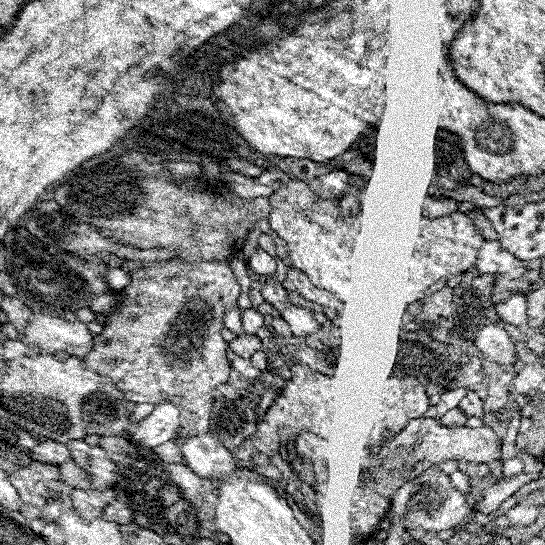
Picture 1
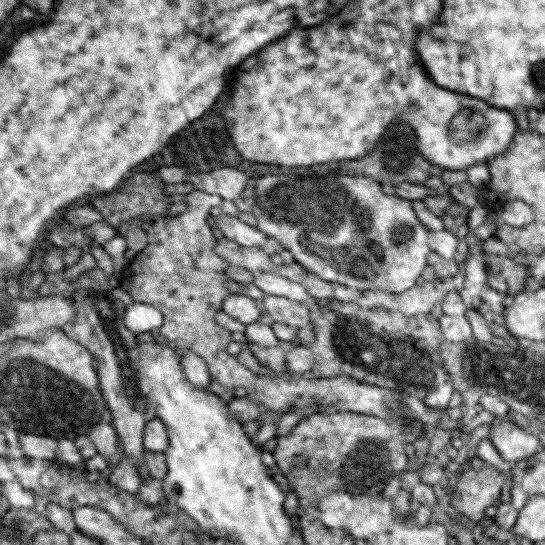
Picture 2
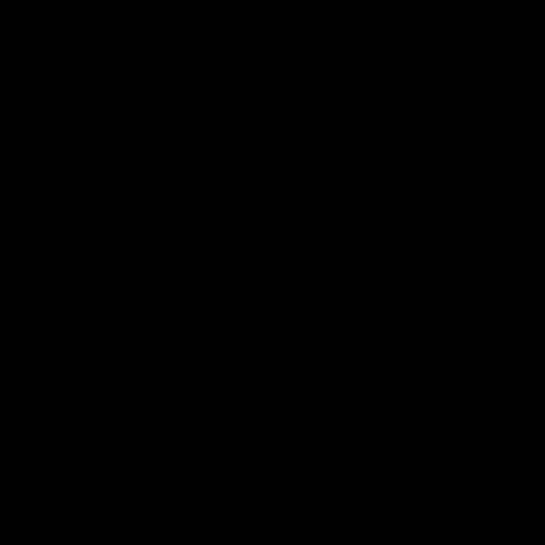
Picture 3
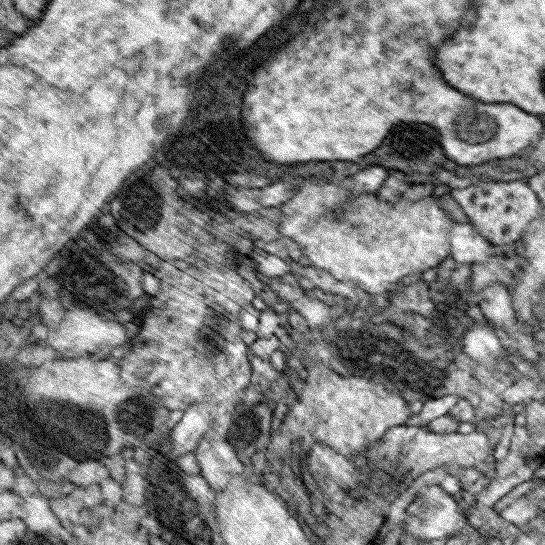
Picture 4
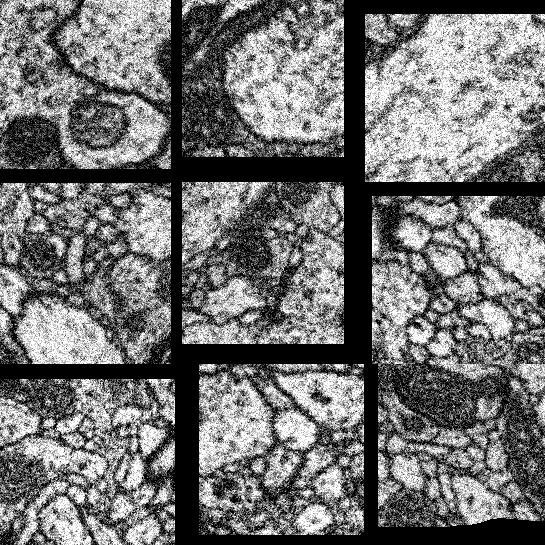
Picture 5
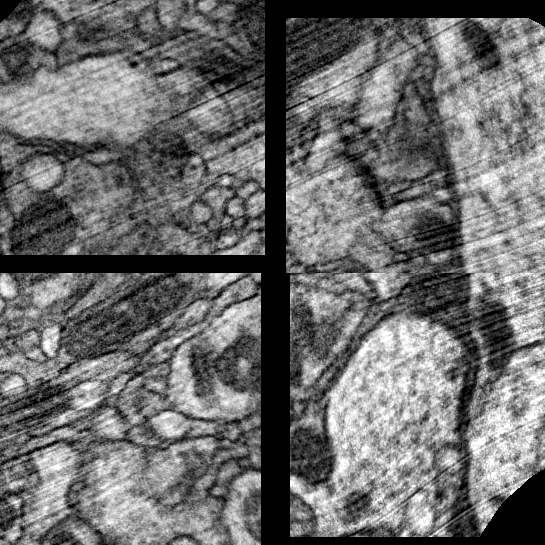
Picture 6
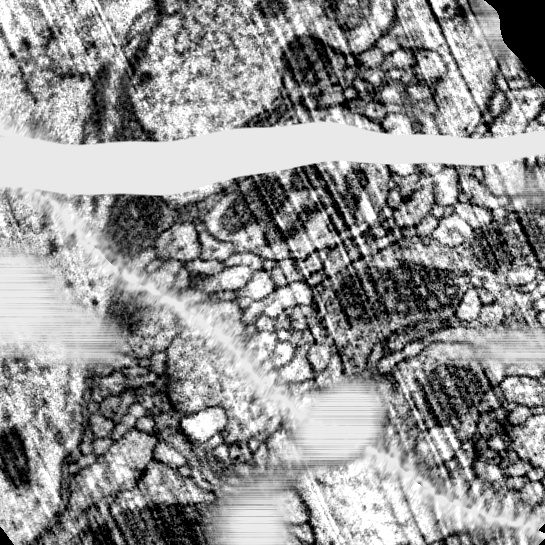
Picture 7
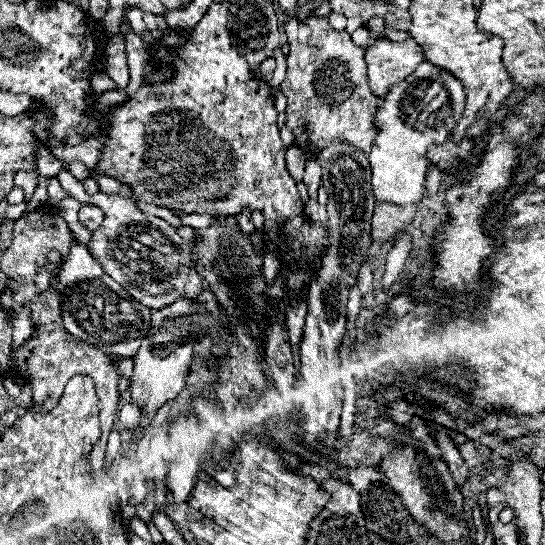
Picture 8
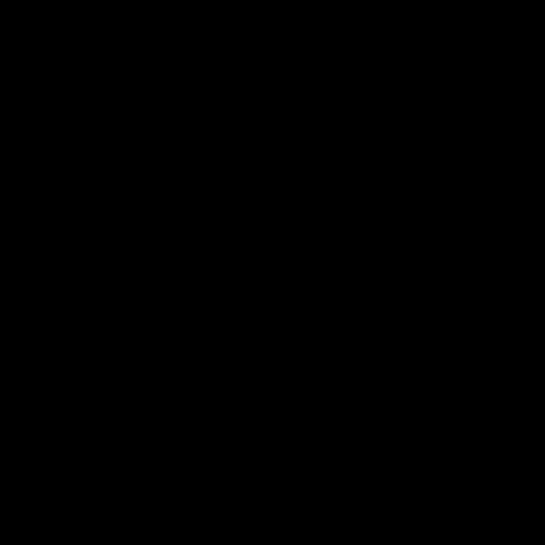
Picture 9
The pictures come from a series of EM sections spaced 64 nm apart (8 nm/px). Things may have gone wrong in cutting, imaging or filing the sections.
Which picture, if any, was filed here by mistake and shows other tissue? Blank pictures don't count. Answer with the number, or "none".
8

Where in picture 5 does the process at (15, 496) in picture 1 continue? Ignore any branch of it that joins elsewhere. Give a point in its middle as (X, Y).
(406, 469)

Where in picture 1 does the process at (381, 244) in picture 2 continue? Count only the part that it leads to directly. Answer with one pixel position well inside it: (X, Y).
(346, 258)

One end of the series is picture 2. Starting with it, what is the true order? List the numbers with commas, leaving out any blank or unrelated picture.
2, 7, 6, 5, 4, 1

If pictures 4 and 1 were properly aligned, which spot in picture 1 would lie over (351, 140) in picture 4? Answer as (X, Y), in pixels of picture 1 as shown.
(323, 141)

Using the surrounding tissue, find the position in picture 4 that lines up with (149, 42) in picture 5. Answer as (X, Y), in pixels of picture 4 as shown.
(528, 62)

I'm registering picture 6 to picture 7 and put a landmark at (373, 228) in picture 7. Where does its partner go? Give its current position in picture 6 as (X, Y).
(169, 355)

